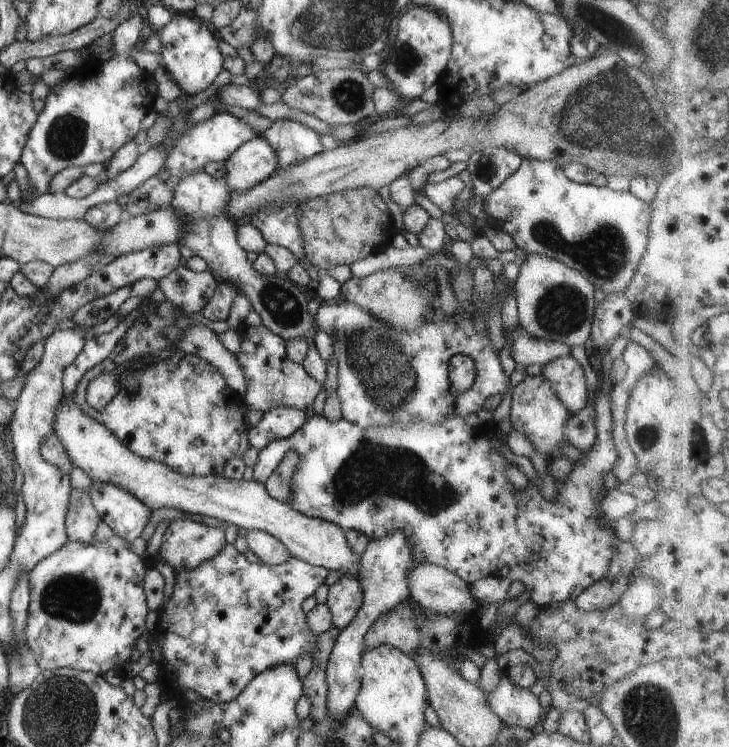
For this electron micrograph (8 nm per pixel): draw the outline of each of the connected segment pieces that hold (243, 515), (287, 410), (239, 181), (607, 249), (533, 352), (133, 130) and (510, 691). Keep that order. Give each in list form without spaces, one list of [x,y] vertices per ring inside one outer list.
[[[64,395],[58,408],[53,432],[62,440],[72,463],[92,480],[107,481],[124,488],[151,510],[173,507],[189,515],[195,513],[222,520],[238,529],[266,532],[282,542],[291,557],[323,567],[326,571],[342,572],[342,575],[360,581],[361,554],[349,546],[346,530],[338,524],[295,512],[286,502],[271,498],[265,486],[253,479],[248,481],[219,475],[186,477],[169,470],[164,464],[139,458],[101,423],[82,412],[72,396]]]
[[[275,407],[248,430],[248,441],[256,451],[262,451],[270,442],[292,436],[305,423],[306,412],[291,407]]]
[[[255,135],[226,160],[224,182],[230,191],[242,191],[270,177],[278,168],[275,149]]]
[[[524,157],[518,170],[482,199],[488,218],[484,221],[475,219],[475,235],[484,234],[486,227],[501,229],[514,239],[518,252],[528,255],[537,253],[559,261],[580,272],[594,288],[605,294],[615,291],[624,293],[649,242],[651,204],[639,200],[629,191],[612,191],[607,187],[597,188],[591,183],[574,183],[565,176],[564,170],[564,166],[553,161]]]
[[[519,324],[514,328],[512,336],[512,357],[524,366],[538,364],[544,367],[559,357],[569,356],[572,348],[565,343],[546,341],[527,336]]]
[[[140,14],[132,16],[122,22],[111,34],[114,56],[110,60],[92,61],[85,64],[79,71],[74,71],[61,84],[51,88],[44,109],[40,112],[37,122],[30,130],[26,145],[21,153],[19,163],[28,172],[29,195],[36,198],[38,195],[49,192],[49,181],[54,174],[67,167],[85,167],[89,164],[106,166],[111,162],[114,154],[129,141],[132,141],[141,129],[141,122],[151,110],[157,94],[153,78],[136,63],[133,51],[142,39],[144,18]]]
[[[508,671],[501,675],[493,691],[485,692],[485,700],[507,726],[538,730],[547,712],[529,689],[510,681]]]

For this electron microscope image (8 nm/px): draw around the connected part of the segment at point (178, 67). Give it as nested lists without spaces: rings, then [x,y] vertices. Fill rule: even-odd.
[[[172,12],[172,20],[159,32],[162,39],[161,62],[184,93],[195,95],[204,90],[224,69],[225,58],[218,48],[219,41],[194,14]]]

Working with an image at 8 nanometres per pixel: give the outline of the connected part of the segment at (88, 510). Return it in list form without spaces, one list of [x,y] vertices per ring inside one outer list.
[[[73,489],[69,497],[65,528],[69,541],[92,543],[101,517],[84,490]]]

